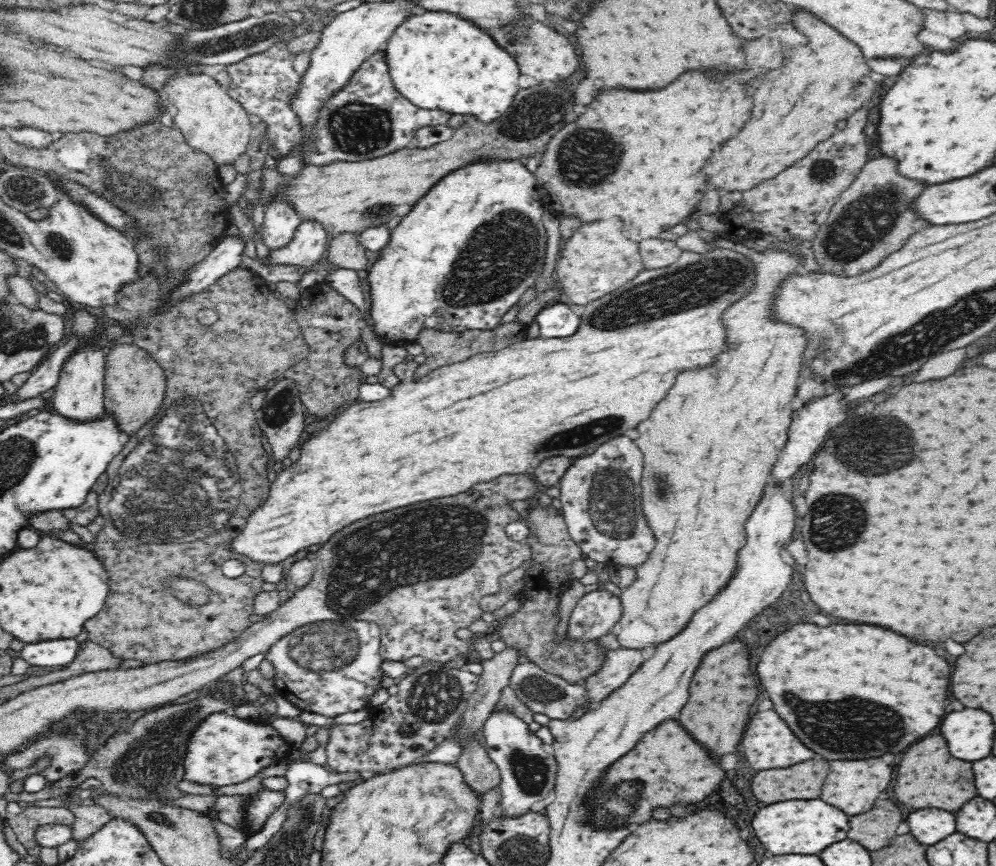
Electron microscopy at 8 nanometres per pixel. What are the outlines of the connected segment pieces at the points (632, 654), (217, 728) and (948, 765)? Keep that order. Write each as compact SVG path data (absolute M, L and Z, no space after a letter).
M619 647L605 652L602 667L598 668L596 674L584 680L587 700L589 699L593 707L610 692L620 688L632 676L632 672L643 666L646 658L642 649Z
M231 712L212 714L188 741L184 759L184 779L200 784L228 786L238 784L256 776L269 764L278 764L287 759L294 747L286 742L280 733L268 722L248 722L240 720Z
M928 736L906 750L898 766L894 796L898 802L910 808L944 808L948 812L958 812L968 800L978 796L974 786L974 772L970 768L972 768L970 762L956 760L948 752L944 736Z

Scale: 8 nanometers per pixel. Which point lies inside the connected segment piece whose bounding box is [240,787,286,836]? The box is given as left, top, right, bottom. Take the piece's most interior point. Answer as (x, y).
(260, 806)

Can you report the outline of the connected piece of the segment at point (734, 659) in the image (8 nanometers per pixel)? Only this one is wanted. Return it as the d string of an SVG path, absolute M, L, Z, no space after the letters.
M730 642L724 644L712 652L708 652L708 656L704 656L704 660L700 662L700 668L696 670L694 678L692 678L692 686L690 686L690 700L684 706L682 714L680 714L680 724L700 742L704 744L712 754L718 754L716 758L720 760L720 754L734 754L738 750L738 742L742 738L742 732L748 724L750 718L750 706L756 702L758 698L758 682L756 676L750 670L750 660L748 660L748 646L742 642Z

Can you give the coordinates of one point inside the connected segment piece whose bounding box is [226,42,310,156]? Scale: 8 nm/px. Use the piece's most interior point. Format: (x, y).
(264, 83)

